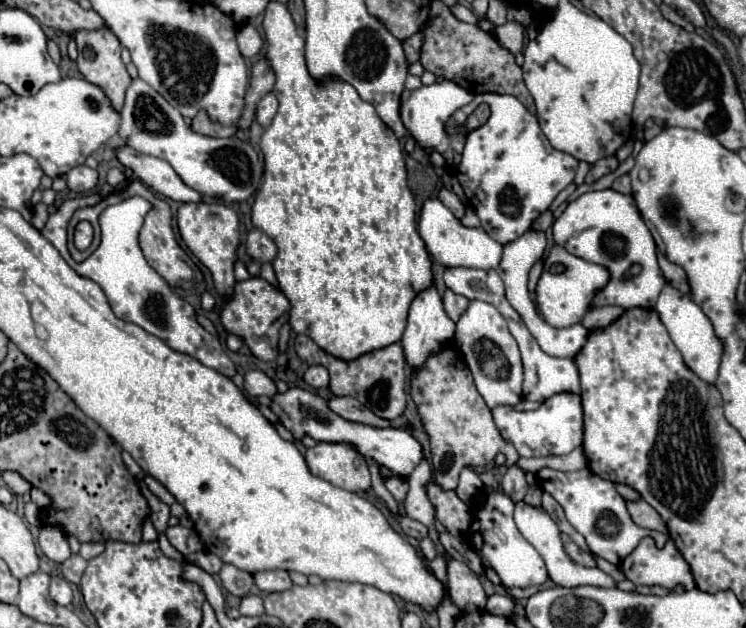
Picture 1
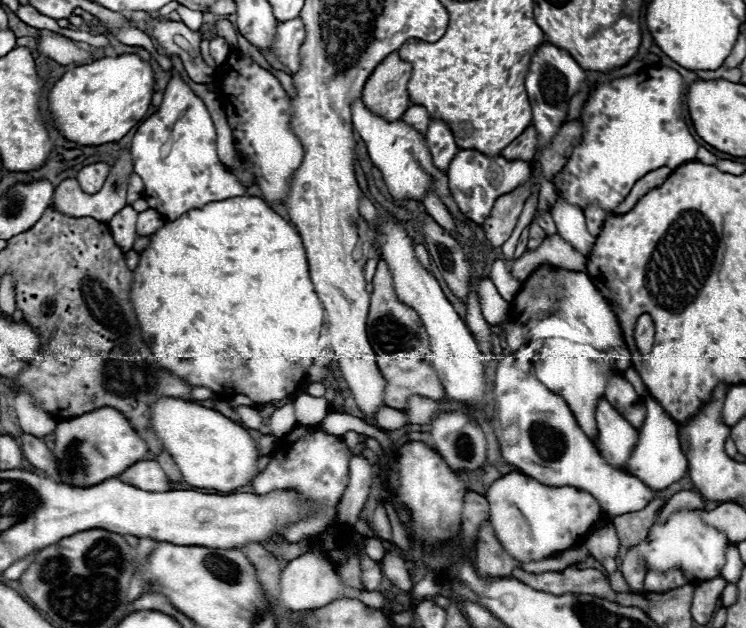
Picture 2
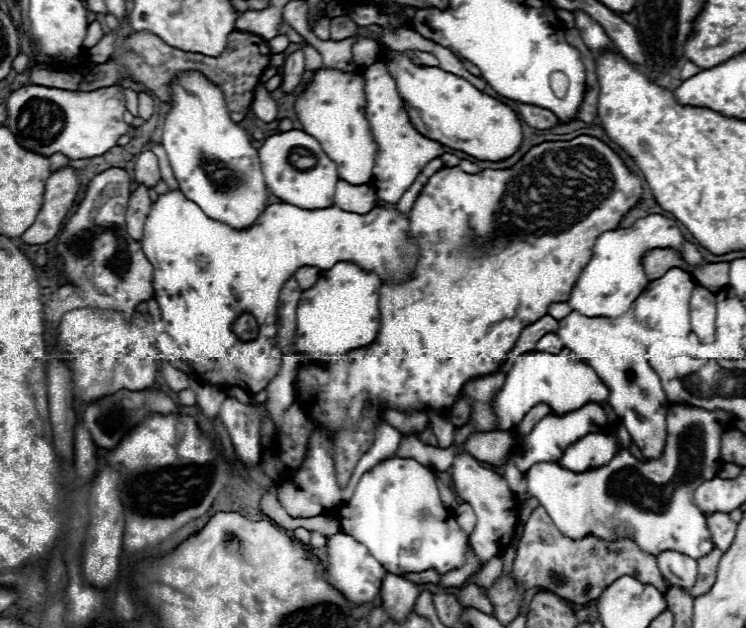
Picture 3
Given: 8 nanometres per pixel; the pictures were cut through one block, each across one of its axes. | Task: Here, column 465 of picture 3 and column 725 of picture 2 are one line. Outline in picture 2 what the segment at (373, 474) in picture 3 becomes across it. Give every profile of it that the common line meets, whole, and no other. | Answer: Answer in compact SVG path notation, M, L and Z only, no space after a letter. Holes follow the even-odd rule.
M678 510L672 512L666 520L666 524L660 524L658 520L652 524L646 540L642 540L640 544L636 544L634 548L638 550L644 568L648 572L668 572L668 570L682 570L684 576L688 580L694 582L708 582L708 578L716 578L720 576L724 564L726 564L726 550L730 546L728 536L714 528L708 526L698 510Z

